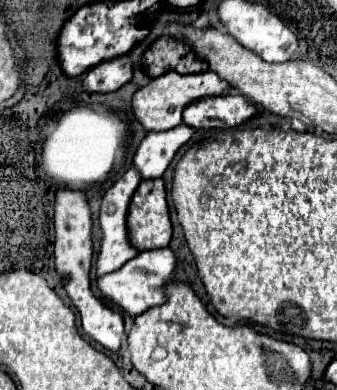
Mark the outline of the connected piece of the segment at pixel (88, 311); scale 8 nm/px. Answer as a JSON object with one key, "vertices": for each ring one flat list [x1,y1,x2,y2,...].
{"vertices":[[59,189,55,195,55,269,63,281,63,287,73,301,75,309,81,317,83,331,101,343,105,349,117,351,123,337,123,315,109,309,93,291,91,291,91,261,93,261,93,221,91,221,91,209,87,195,83,191,71,191,71,189]]}

